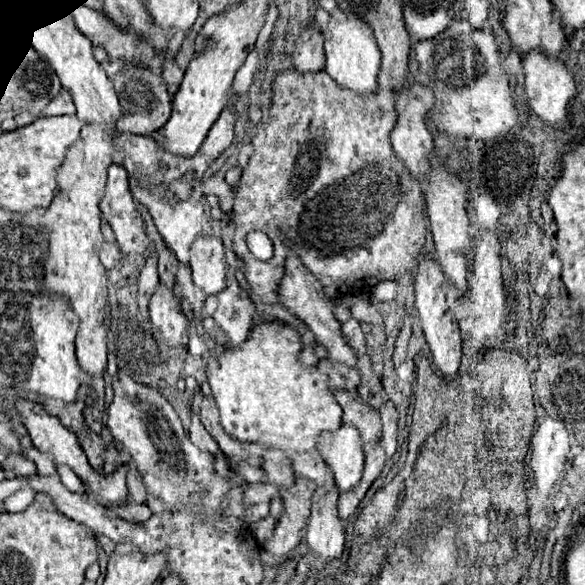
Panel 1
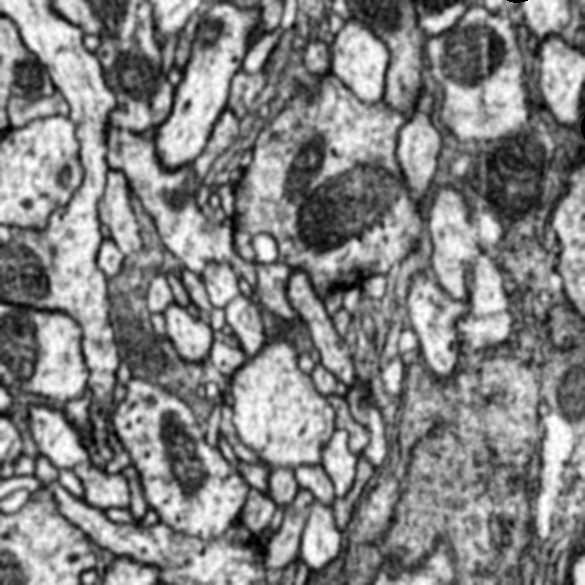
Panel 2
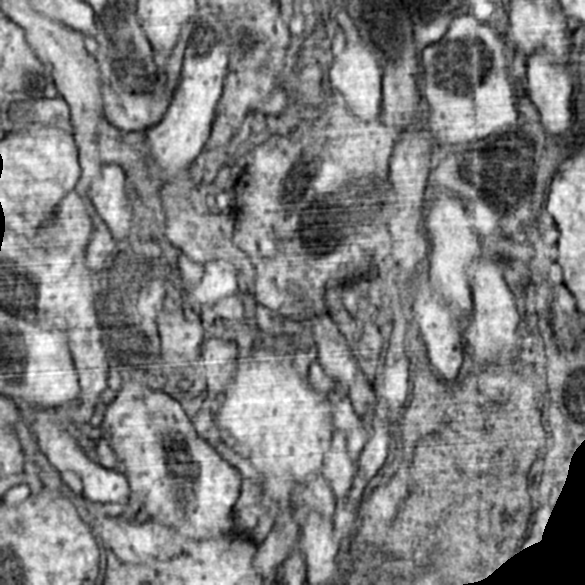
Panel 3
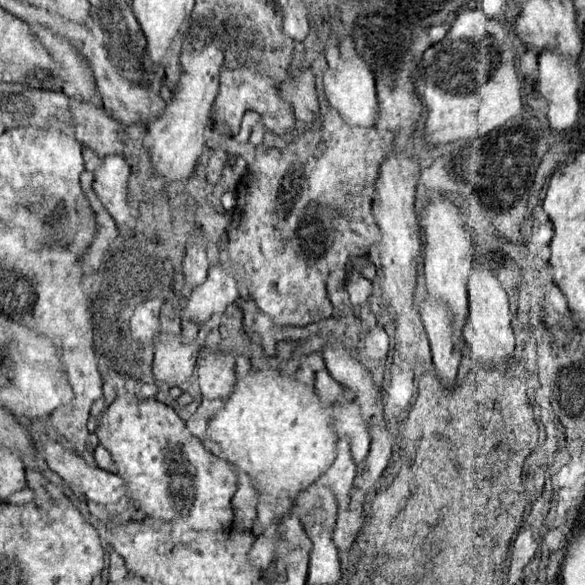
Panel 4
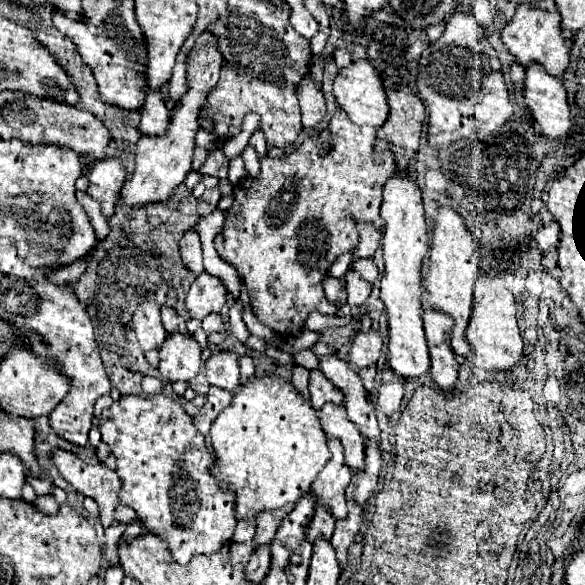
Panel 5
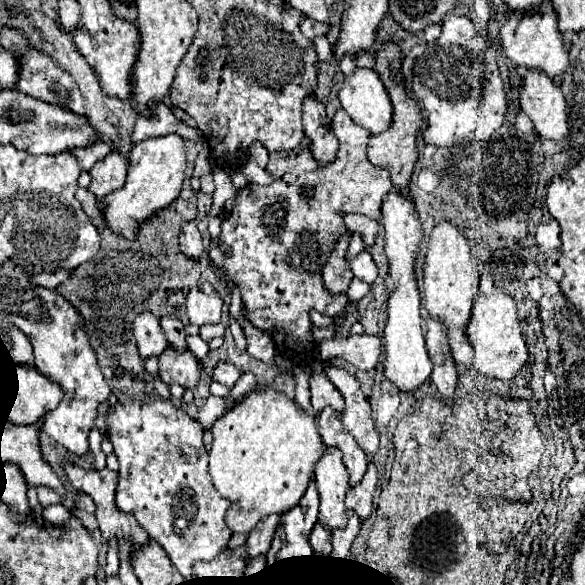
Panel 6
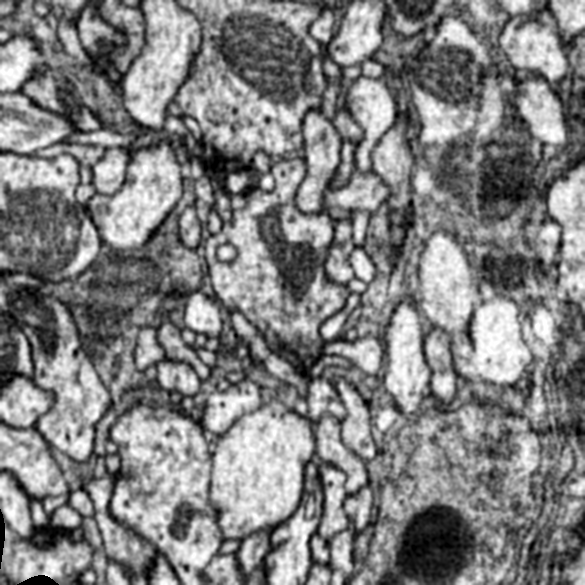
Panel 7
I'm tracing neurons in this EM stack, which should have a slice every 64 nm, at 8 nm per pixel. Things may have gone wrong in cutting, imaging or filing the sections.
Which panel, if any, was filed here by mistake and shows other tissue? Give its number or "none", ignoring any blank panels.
none

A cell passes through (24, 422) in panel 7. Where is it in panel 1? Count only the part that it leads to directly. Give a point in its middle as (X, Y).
(33, 345)

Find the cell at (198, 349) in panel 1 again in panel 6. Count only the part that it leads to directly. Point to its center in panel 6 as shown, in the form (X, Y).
(225, 373)

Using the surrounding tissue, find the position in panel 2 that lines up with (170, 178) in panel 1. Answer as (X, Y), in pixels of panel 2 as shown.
(172, 184)

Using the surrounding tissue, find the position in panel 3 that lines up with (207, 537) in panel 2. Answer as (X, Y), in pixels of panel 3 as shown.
(203, 528)

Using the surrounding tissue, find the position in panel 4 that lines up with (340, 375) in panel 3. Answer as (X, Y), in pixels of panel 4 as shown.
(349, 377)

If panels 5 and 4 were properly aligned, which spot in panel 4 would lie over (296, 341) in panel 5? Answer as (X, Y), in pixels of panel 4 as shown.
(300, 346)

